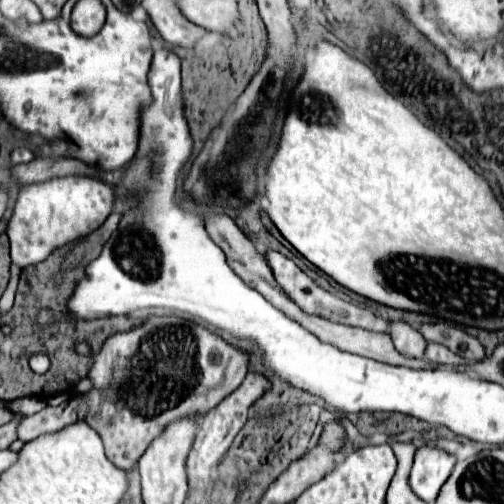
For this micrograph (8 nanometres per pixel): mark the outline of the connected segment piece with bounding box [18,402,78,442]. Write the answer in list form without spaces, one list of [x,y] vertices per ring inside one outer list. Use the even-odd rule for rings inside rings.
[[[68,402],[64,408],[64,414],[58,412],[58,406],[46,406],[44,410],[36,412],[34,416],[22,418],[22,422],[18,424],[18,440],[22,442],[30,442],[42,434],[48,432],[56,432],[62,430],[66,424],[72,424],[78,420],[78,408],[76,402]]]

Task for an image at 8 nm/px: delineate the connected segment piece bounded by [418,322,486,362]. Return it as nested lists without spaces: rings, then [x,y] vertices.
[[[444,322],[438,324],[420,324],[418,330],[424,334],[424,338],[428,342],[438,342],[444,344],[446,348],[450,348],[454,354],[466,358],[466,360],[482,360],[486,358],[484,346],[470,334],[466,334],[464,330],[460,330],[458,326],[450,326]]]

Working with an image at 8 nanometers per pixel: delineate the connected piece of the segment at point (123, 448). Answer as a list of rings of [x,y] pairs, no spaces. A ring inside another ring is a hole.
[[[148,316],[130,332],[118,332],[110,336],[102,344],[102,350],[98,350],[98,354],[92,354],[92,372],[88,372],[92,390],[86,392],[84,398],[88,400],[88,406],[94,406],[94,402],[98,402],[98,418],[94,418],[94,414],[88,414],[86,422],[100,434],[108,460],[114,466],[126,470],[136,464],[148,444],[158,436],[158,418],[170,418],[170,414],[206,414],[242,384],[246,370],[248,352],[230,346],[216,332],[210,332],[200,324],[178,316]],[[150,410],[158,410],[158,414],[150,418]]]

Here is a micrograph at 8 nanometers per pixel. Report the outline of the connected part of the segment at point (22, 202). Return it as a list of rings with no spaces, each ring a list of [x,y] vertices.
[[[50,178],[18,190],[14,212],[8,220],[12,260],[46,260],[54,250],[94,232],[114,212],[114,188],[96,178]]]

